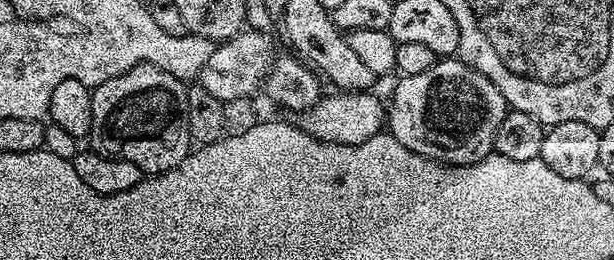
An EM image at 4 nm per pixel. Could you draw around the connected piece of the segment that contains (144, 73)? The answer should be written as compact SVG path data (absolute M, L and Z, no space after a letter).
M136 65L123 75L115 75L115 79L107 79L107 83L96 86L92 90L91 99L91 131L88 144L98 153L135 163L142 174L152 175L165 173L173 169L191 152L189 140L189 124L187 123L187 103L189 89L186 82L175 79L175 75L167 75L154 65Z

